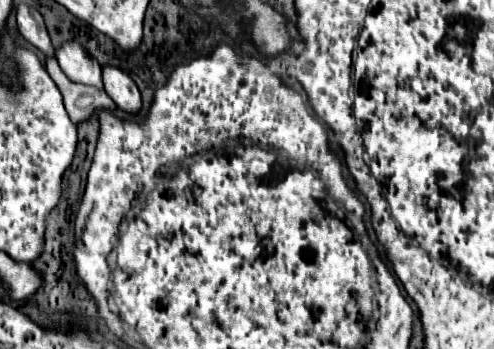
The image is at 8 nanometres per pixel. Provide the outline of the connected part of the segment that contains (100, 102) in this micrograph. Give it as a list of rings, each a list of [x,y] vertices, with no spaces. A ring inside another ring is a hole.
[[[52,56],[46,58],[46,70],[52,76],[52,80],[56,82],[56,86],[60,88],[60,92],[64,96],[64,106],[76,124],[86,120],[94,110],[102,110],[102,108],[114,110],[116,108],[114,100],[104,90],[100,90],[96,86],[74,84],[72,80],[68,80],[68,76],[58,66],[56,58],[52,58]]]

